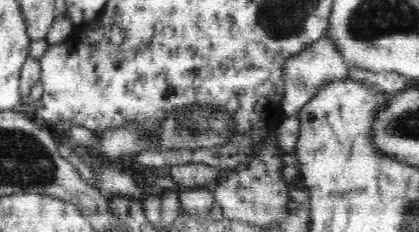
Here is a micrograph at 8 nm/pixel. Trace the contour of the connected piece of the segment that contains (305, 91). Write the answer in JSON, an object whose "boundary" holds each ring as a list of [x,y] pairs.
{"boundary":[[[326,36],[310,43],[309,47],[306,47],[303,51],[290,55],[282,65],[284,83],[283,111],[289,117],[297,117],[304,105],[307,105],[313,99],[317,89],[325,87],[327,83],[345,79],[345,77],[348,77],[348,69],[349,66],[337,51],[335,44]]]}

